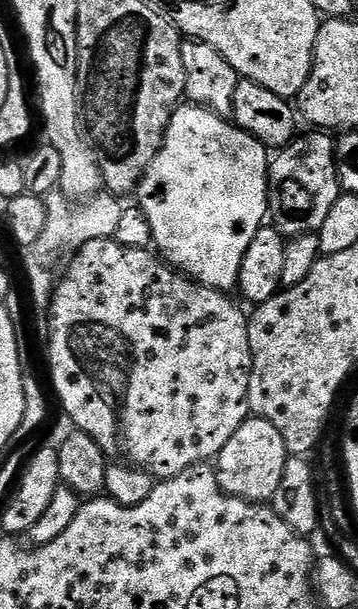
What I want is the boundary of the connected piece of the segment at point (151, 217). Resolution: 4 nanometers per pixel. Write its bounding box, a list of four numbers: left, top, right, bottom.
[134,104,269,291]

